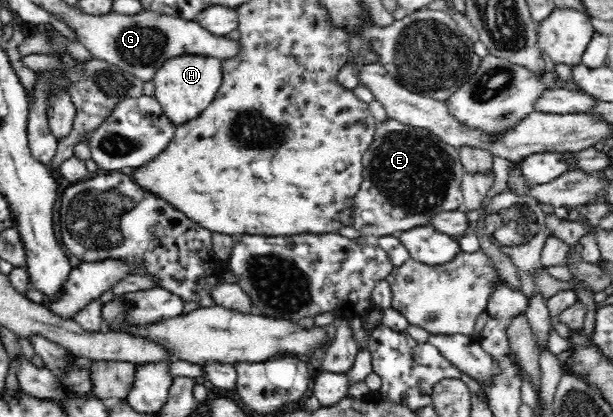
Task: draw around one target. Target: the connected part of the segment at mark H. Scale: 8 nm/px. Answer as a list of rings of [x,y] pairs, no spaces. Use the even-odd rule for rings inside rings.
[[[183,54],[163,62],[153,76],[154,97],[163,114],[175,126],[196,119],[216,98],[221,84],[221,59],[215,56]]]

